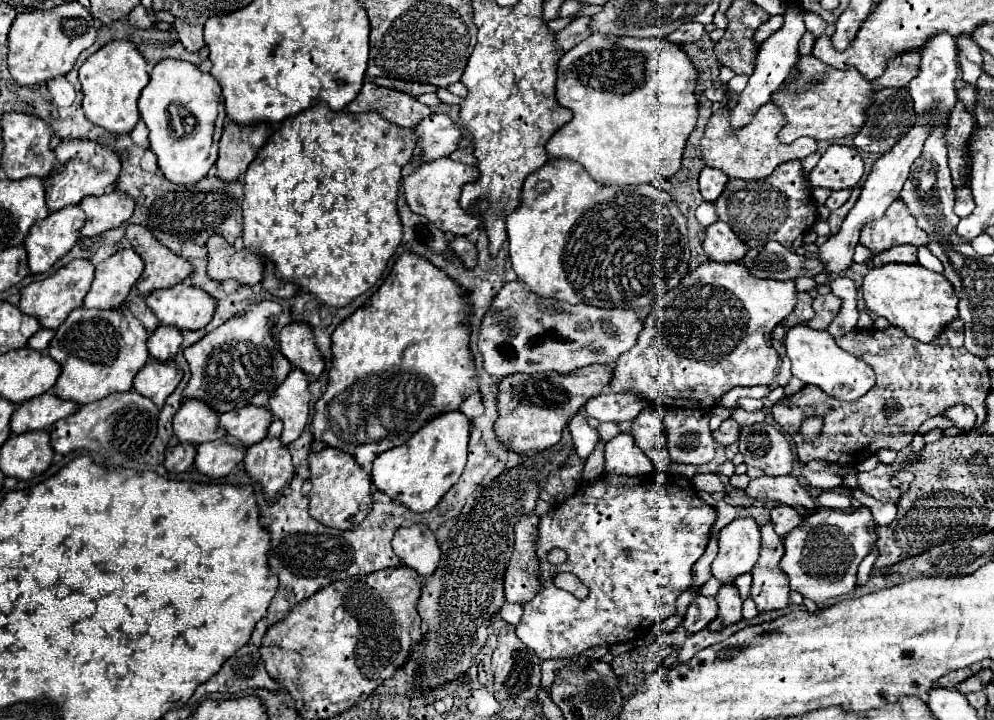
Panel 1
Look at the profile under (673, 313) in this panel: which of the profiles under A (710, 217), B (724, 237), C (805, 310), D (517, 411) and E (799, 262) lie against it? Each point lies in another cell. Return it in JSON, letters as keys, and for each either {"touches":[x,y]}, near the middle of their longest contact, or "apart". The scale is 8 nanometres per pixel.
{"A":"apart","B":{"touches":[722,261]},"C":{"touches":[785,318]},"D":{"touches":[611,380]},"E":{"touches":[762,277]}}

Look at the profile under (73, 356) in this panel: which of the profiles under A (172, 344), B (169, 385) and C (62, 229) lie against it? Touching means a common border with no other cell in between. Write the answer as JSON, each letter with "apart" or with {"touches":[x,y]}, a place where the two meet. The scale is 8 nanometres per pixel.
{"A":{"touches":[147,346]},"B":{"touches":[137,372]},"C":"apart"}

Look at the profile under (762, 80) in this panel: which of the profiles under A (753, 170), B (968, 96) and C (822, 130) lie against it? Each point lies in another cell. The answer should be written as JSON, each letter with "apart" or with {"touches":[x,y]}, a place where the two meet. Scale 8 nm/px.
{"A":{"touches":[748,123]},"B":"apart","C":{"touches":[776,91]}}

